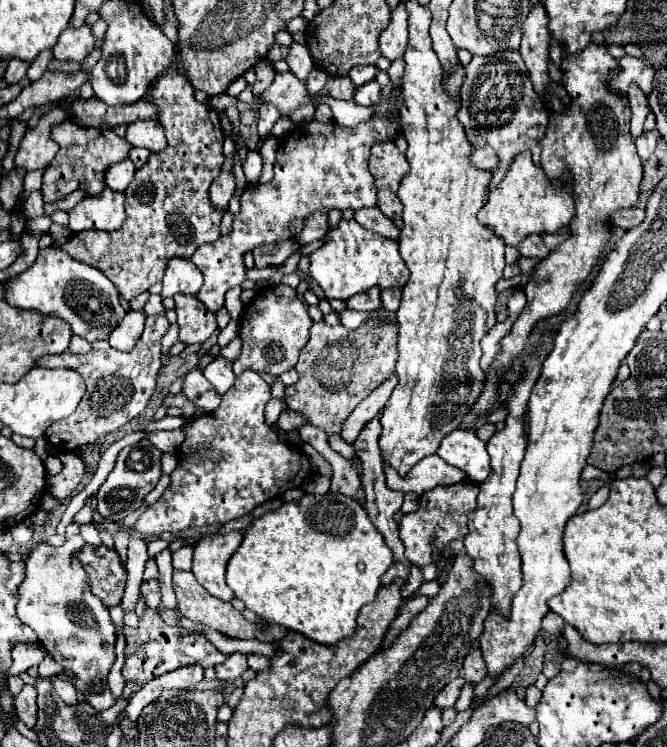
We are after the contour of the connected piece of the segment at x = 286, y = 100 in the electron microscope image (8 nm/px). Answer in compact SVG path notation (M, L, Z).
M275 72L273 84L263 92L261 100L273 102L281 114L291 116L299 106L309 104L311 92L307 90L307 84L303 84L295 74L291 72Z

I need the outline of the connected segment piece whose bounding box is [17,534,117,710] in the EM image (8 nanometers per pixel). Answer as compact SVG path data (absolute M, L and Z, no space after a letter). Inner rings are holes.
M77 534L59 548L39 544L29 554L25 562L25 580L19 586L17 616L35 630L45 652L73 672L73 684L83 694L83 700L95 710L107 710L117 702L107 686L107 674L115 662L115 626L109 610L91 594L83 566L73 560L75 550L79 550L83 542L85 540ZM97 682L103 684L101 692L91 690Z

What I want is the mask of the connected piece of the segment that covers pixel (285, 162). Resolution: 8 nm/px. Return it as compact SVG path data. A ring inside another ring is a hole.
M397 92L395 96L389 96L385 102L381 102L373 114L373 118L369 122L363 122L355 128L347 128L347 126L339 126L337 122L301 122L297 124L283 140L277 152L277 164L275 164L275 178L269 184L261 184L261 186L247 186L243 196L241 196L241 212L235 216L233 220L233 232L229 236L219 238L213 244L203 244L199 246L199 250L195 250L195 254L191 256L191 262L203 272L203 288L197 294L197 300L203 302L211 312L219 312L225 304L225 292L233 286L241 286L241 282L245 280L245 264L243 264L243 254L253 250L259 244L271 244L271 242L279 242L279 240L287 240L287 238L297 238L299 232L303 230L303 220L317 212L317 210L359 210L363 206L377 206L377 190L373 186L373 178L371 172L367 168L367 160L369 160L369 150L373 144L383 142L383 140L393 140L399 134L399 116L395 118L395 122L391 122L387 116L391 112L399 114L401 108L401 92Z

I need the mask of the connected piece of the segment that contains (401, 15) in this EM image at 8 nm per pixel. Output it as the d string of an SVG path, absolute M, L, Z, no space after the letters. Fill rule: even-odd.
M397 6L391 12L389 26L379 36L379 50L383 58L393 62L403 56L405 48L407 48L407 12L405 6Z

